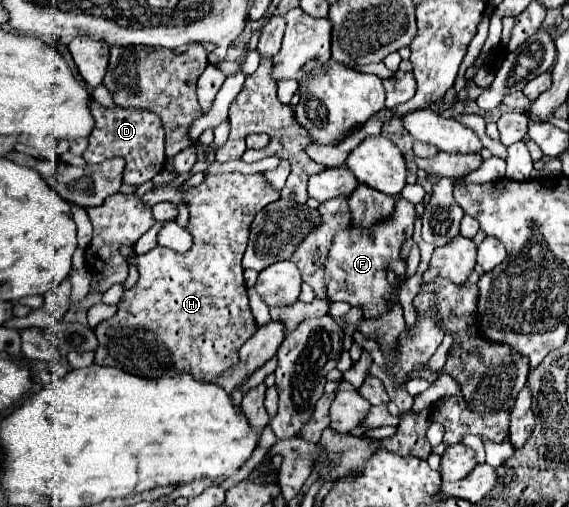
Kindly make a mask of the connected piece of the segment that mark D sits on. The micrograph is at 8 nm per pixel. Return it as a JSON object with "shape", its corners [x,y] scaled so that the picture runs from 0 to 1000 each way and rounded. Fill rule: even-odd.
{"shape":[[[162,199],[158,219],[169,235],[169,250],[155,270],[155,290],[148,298],[148,314],[155,321],[179,321],[186,314],[214,310],[221,318],[218,329],[218,353],[221,365],[246,365],[253,357],[264,357],[292,321],[288,302],[288,254],[281,243],[281,231],[257,215],[186,215],[176,203]]]}

